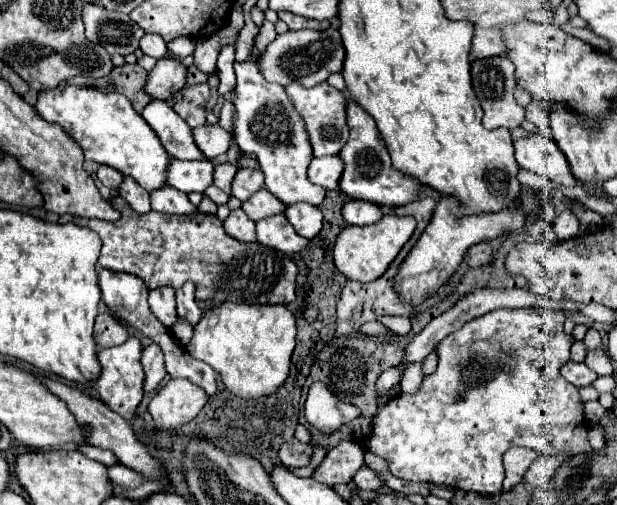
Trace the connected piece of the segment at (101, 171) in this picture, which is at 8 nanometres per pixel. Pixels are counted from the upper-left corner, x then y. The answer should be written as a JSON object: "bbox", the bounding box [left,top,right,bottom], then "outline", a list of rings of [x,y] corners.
{"bbox":[96,165,124,189],"outline":[[[100,165],[98,171],[96,171],[96,177],[98,177],[106,187],[112,187],[112,189],[118,189],[120,183],[122,183],[122,179],[124,179],[124,175],[122,175],[120,171],[116,171],[116,169],[108,167],[108,165]]]}

